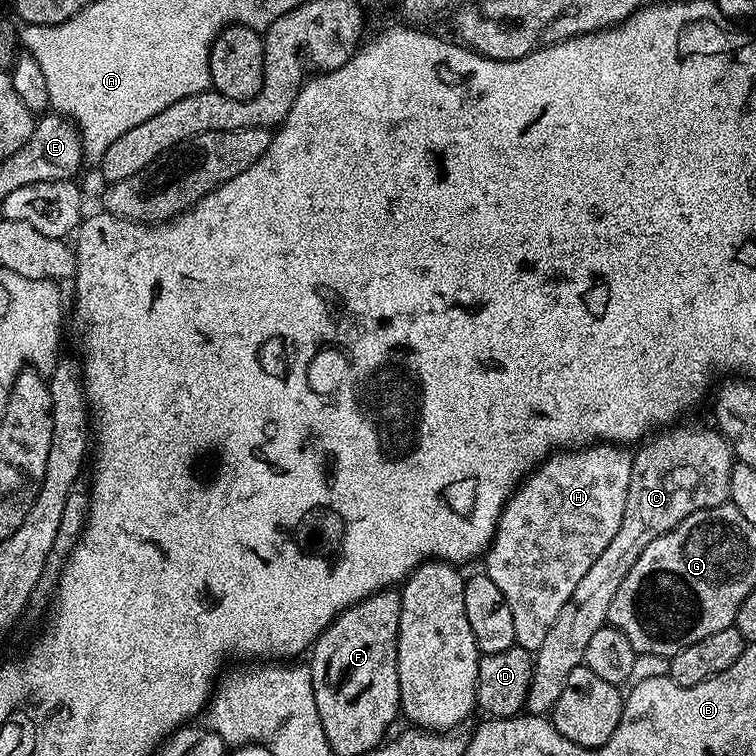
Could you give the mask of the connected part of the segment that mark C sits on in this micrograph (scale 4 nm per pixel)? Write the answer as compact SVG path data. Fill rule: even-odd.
M684 423L649 435L635 449L622 526L618 526L610 546L598 554L594 566L586 570L582 582L578 582L566 606L562 606L558 618L554 618L554 626L534 654L526 705L531 715L551 713L554 702L558 702L558 694L562 694L562 686L566 686L566 678L570 678L570 670L583 665L590 638L608 624L610 602L614 602L622 578L630 574L630 566L638 562L642 550L646 550L654 538L681 524L690 514L729 503L734 467L731 444L715 427Z

